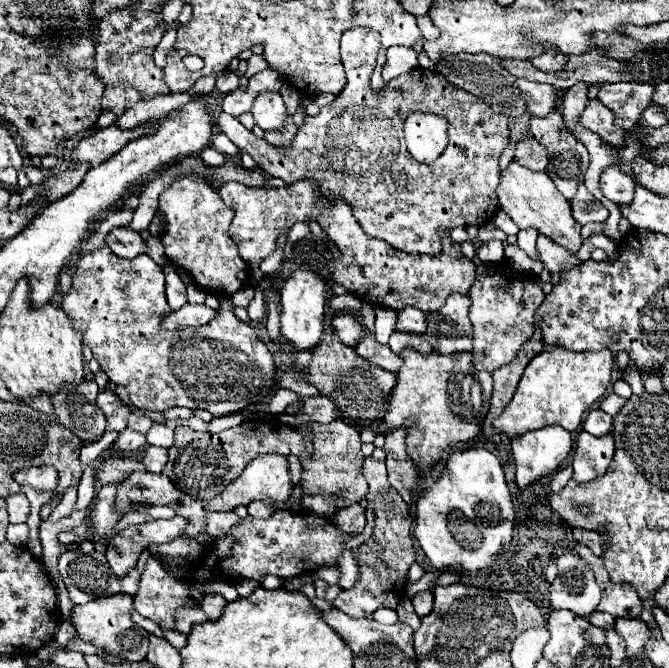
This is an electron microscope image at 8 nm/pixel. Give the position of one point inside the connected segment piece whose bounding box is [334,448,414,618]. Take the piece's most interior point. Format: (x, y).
(385, 559)

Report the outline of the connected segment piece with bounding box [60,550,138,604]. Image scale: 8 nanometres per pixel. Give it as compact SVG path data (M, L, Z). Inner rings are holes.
M68 550L60 556L60 576L64 578L74 604L118 592L136 594L136 570L118 578L103 564L80 564L80 550Z

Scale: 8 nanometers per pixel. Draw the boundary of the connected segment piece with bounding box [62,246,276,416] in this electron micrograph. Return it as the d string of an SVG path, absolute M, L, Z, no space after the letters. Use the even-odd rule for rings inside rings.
M108 246L96 248L78 260L76 274L68 294L62 298L62 308L74 320L74 328L82 330L84 344L92 350L100 368L108 374L110 382L124 386L130 394L130 402L144 410L166 410L172 406L204 408L212 416L226 416L228 412L240 412L252 404L260 404L276 388L274 382L274 358L266 344L258 340L254 328L234 316L234 304L224 298L220 314L206 326L162 330L164 316L172 312L164 292L164 272L146 254L134 260L118 258Z

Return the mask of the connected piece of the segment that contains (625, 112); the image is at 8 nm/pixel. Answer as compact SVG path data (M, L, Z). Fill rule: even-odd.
M602 84L598 100L602 100L618 120L618 126L632 128L638 124L642 112L652 104L652 84Z

